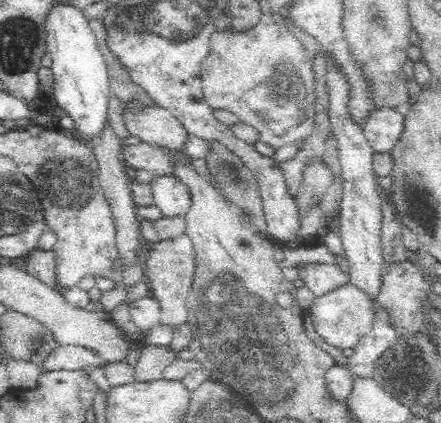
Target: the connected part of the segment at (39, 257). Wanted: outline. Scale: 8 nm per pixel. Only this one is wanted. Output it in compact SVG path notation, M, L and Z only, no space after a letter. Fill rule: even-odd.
M35 249L29 253L24 270L32 277L39 279L44 285L53 288L59 294L65 294L70 288L59 282L56 273L56 258L54 251Z

